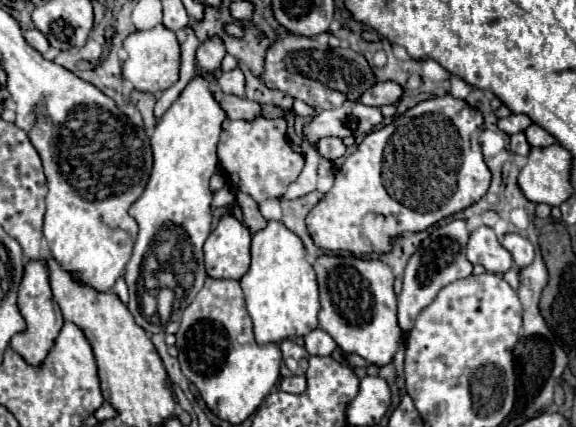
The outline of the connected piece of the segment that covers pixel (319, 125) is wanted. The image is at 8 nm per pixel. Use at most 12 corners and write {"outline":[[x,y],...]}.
{"outline":[[360,102],[322,110],[304,134],[358,136],[384,120],[380,108]]}

